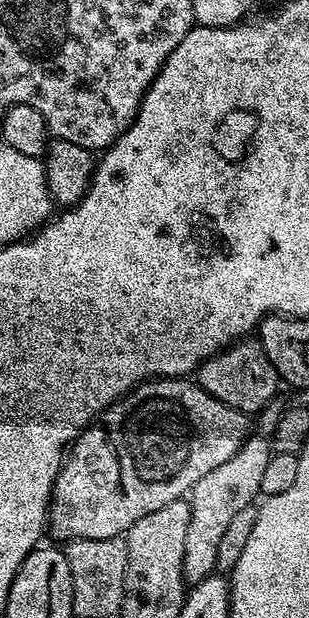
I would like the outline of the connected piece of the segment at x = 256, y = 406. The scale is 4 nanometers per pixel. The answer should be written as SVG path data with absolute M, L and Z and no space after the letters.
M243 338L234 344L228 344L222 352L208 358L197 369L197 383L213 398L233 406L238 412L248 414L262 412L276 399L275 391L281 388L273 362L269 362L265 350L255 338Z

